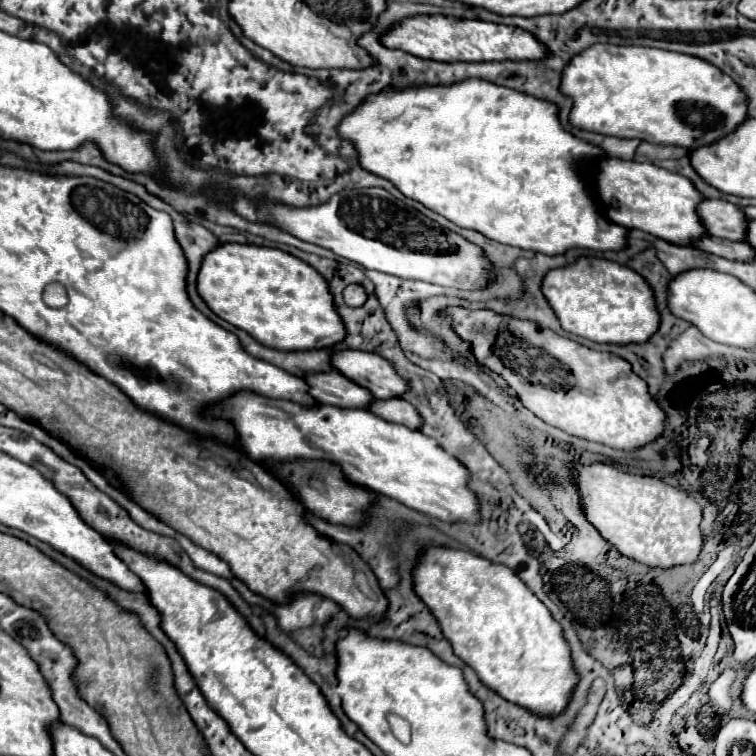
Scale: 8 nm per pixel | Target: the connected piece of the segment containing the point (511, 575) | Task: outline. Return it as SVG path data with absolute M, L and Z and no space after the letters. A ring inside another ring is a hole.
M439 547L425 551L419 565L413 569L413 581L417 595L439 619L443 635L451 641L455 655L461 657L469 667L473 667L489 689L539 717L557 717L563 713L563 709L567 709L581 679L573 667L571 649L563 637L563 627L551 617L549 609L525 587L515 571L503 565L495 565L485 557Z

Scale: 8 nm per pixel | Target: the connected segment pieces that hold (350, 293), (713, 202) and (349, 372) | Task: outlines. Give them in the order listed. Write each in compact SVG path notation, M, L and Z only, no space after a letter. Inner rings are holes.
M349 285L345 291L343 291L343 297L345 297L345 303L351 305L351 307L359 307L367 301L367 293L363 287L359 285Z
M705 199L699 205L699 215L713 237L727 241L743 241L747 237L747 217L745 213L723 199Z
M335 351L333 365L349 379L355 379L361 387L367 387L377 399L403 397L411 389L409 379L399 375L395 365L381 355L367 351Z

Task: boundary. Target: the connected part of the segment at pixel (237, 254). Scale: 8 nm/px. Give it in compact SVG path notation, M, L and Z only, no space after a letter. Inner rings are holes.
M223 243L199 271L199 295L227 323L247 331L255 341L277 351L311 351L333 347L345 337L333 295L311 265L281 249Z

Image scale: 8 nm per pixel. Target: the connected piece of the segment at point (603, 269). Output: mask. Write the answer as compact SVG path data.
M579 259L575 265L551 269L543 281L543 295L565 331L595 343L645 343L661 321L649 283L633 269L611 261Z

